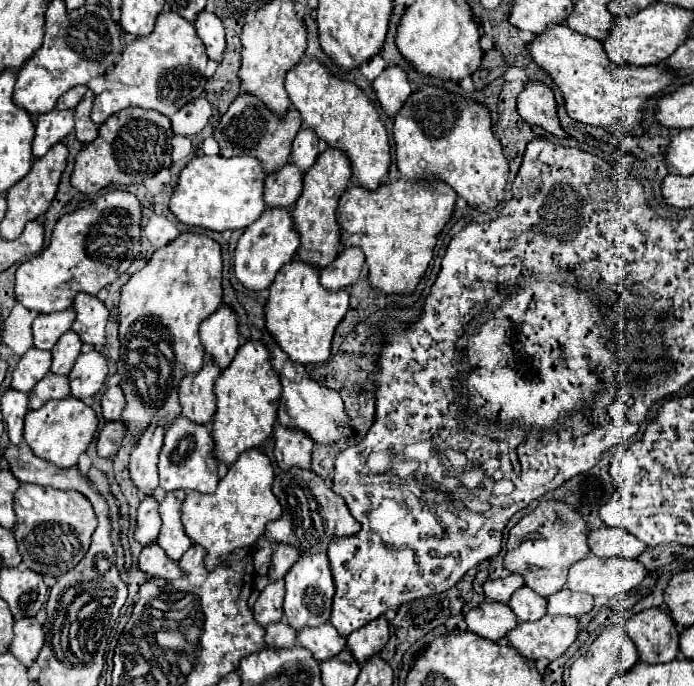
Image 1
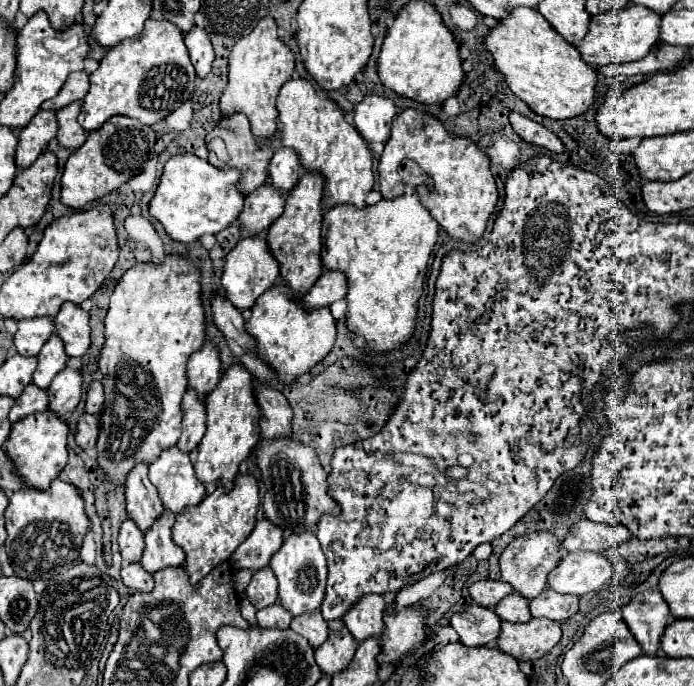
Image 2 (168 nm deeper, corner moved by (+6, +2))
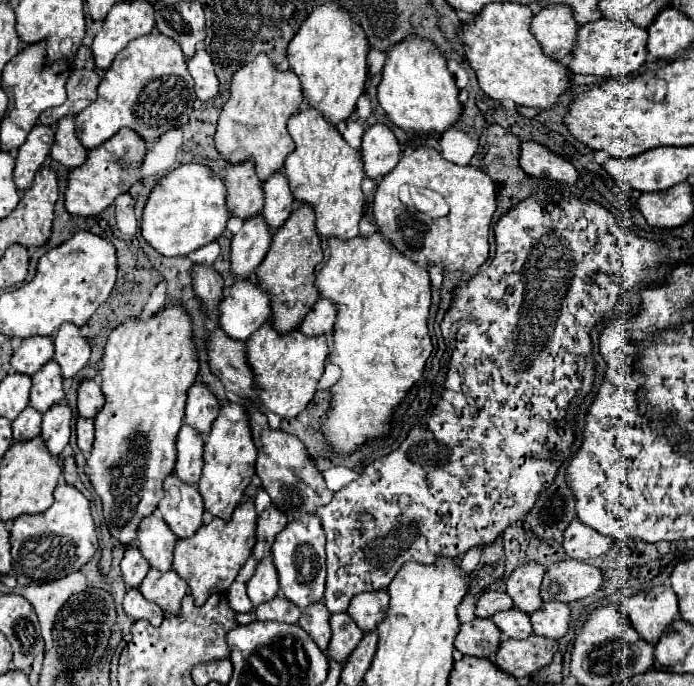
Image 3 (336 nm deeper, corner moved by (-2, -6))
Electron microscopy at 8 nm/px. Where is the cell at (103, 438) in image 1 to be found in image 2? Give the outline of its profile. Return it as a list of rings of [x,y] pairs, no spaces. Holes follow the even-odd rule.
[[[82,415],[78,421],[78,431],[76,431],[76,443],[84,449],[90,451],[96,447],[100,433],[100,419],[96,415]]]

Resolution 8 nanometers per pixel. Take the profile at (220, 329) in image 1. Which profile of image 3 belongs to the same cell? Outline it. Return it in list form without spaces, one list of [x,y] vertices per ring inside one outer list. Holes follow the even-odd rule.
[[[196,381],[188,389],[184,423],[194,427],[202,437],[206,437],[210,433],[214,419],[218,417],[218,411],[220,411],[220,407],[218,407],[216,397],[208,391],[208,387],[204,387],[200,381]]]

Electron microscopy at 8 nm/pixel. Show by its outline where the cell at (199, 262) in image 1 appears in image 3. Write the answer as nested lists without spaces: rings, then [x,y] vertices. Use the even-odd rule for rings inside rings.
[[[180,305],[166,307],[158,315],[152,315],[148,321],[128,319],[110,333],[100,361],[102,393],[106,403],[94,417],[94,445],[90,457],[86,459],[84,473],[102,499],[104,521],[110,535],[124,549],[134,545],[140,521],[154,513],[164,495],[162,483],[166,475],[174,471],[176,435],[184,419],[186,391],[198,375],[198,359],[190,325],[190,315]]]

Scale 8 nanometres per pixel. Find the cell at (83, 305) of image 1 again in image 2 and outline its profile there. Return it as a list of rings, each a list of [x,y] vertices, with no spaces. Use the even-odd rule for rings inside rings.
[[[64,303],[60,313],[54,317],[54,325],[58,335],[64,341],[66,355],[80,357],[90,347],[90,313],[84,311],[80,305]]]

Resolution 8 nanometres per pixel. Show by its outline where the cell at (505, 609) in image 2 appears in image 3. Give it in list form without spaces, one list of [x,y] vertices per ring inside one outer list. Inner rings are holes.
[[[508,609],[500,611],[492,617],[496,627],[508,637],[508,639],[526,639],[532,635],[532,623],[526,613],[520,609]]]

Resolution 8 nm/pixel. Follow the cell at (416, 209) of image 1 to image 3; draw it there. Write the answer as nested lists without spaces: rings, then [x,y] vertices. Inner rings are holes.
[[[380,233],[372,237],[354,237],[346,243],[328,239],[322,243],[324,259],[316,267],[316,289],[320,297],[330,299],[336,305],[334,323],[334,349],[330,363],[340,367],[340,379],[330,387],[332,401],[322,421],[322,435],[330,445],[330,457],[346,459],[364,447],[368,441],[390,437],[390,423],[396,407],[408,395],[412,385],[422,377],[424,363],[432,353],[432,341],[428,335],[428,311],[430,311],[430,275],[426,267],[418,267],[408,259],[402,259]]]

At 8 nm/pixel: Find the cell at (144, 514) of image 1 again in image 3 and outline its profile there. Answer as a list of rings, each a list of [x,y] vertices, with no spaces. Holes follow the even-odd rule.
[[[134,547],[134,551],[124,553],[120,569],[122,569],[122,579],[124,579],[126,587],[138,589],[150,569],[150,565],[146,563],[146,559],[142,559],[142,553],[138,551],[138,547]]]

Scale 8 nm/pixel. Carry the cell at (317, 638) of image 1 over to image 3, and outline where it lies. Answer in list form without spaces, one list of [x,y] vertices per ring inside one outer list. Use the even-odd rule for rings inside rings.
[[[318,601],[318,603],[312,603],[310,607],[306,607],[302,611],[298,625],[314,639],[314,643],[322,651],[328,649],[332,633],[330,633],[330,613],[328,613],[324,601]]]

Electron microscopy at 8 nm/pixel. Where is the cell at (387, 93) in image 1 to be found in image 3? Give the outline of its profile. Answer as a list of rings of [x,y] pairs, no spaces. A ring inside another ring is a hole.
[[[382,123],[368,127],[362,137],[364,173],[370,179],[382,179],[398,165],[398,161],[400,161],[400,147],[394,133]]]

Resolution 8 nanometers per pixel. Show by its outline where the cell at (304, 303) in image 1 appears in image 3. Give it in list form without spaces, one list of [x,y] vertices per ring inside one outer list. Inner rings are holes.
[[[266,321],[250,339],[246,341],[246,361],[254,373],[256,387],[260,389],[258,401],[264,411],[276,413],[282,419],[292,419],[308,407],[316,393],[316,385],[324,373],[324,363],[328,357],[326,337],[306,337],[298,329],[282,335],[272,329]]]

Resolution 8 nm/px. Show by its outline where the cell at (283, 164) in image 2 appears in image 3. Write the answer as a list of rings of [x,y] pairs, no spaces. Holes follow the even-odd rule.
[[[282,171],[278,175],[274,175],[274,179],[268,179],[264,183],[264,209],[262,209],[262,217],[266,219],[268,227],[272,231],[280,229],[284,225],[284,221],[290,217],[292,209],[294,209],[294,197],[290,195],[290,187],[286,183],[286,175],[282,175]]]

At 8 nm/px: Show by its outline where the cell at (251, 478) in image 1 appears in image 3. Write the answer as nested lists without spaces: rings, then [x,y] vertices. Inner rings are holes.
[[[254,499],[242,501],[234,513],[230,523],[222,523],[220,519],[212,519],[208,525],[202,525],[192,537],[180,539],[174,547],[174,563],[172,569],[186,579],[190,587],[190,595],[194,603],[204,605],[212,593],[224,593],[236,579],[238,571],[246,563],[254,547]]]

